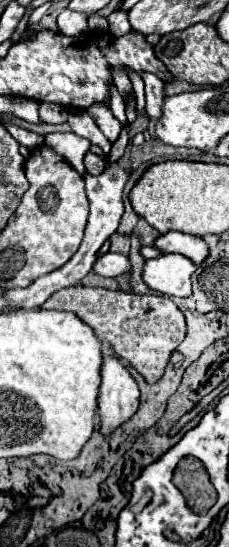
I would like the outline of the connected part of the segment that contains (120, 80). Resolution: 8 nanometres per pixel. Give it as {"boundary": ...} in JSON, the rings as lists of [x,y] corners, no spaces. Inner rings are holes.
{"boundary":[[[112,69],[112,74],[114,77],[114,84],[116,85],[125,103],[127,103],[128,97],[134,95],[133,87],[129,77],[119,69]]]}

